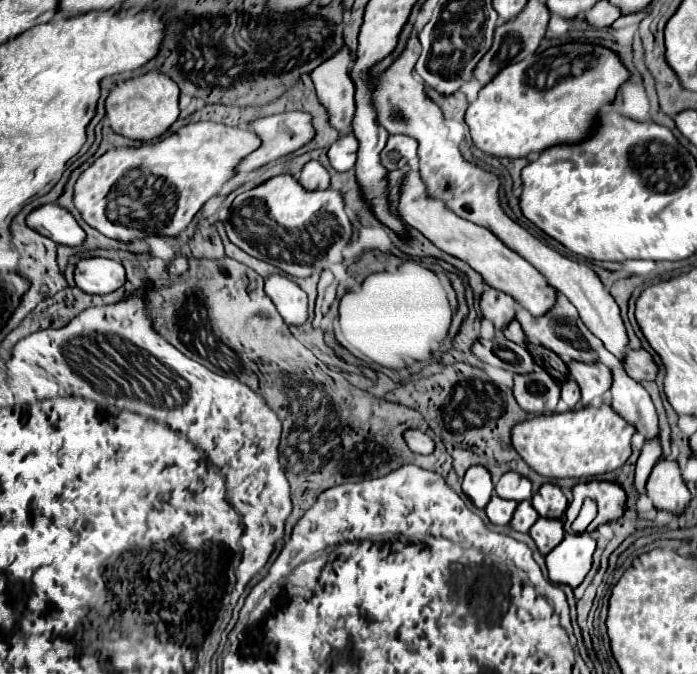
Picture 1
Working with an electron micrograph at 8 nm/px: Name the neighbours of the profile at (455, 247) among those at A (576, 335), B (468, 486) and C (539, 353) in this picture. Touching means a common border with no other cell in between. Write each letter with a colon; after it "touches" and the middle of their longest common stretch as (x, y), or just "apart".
A: touches (542, 314)
B: apart
C: apart

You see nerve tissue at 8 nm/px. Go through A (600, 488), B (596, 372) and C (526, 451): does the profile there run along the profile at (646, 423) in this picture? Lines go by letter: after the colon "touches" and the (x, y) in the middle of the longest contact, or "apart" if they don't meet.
A: apart
B: touches (611, 382)
C: touches (623, 417)

